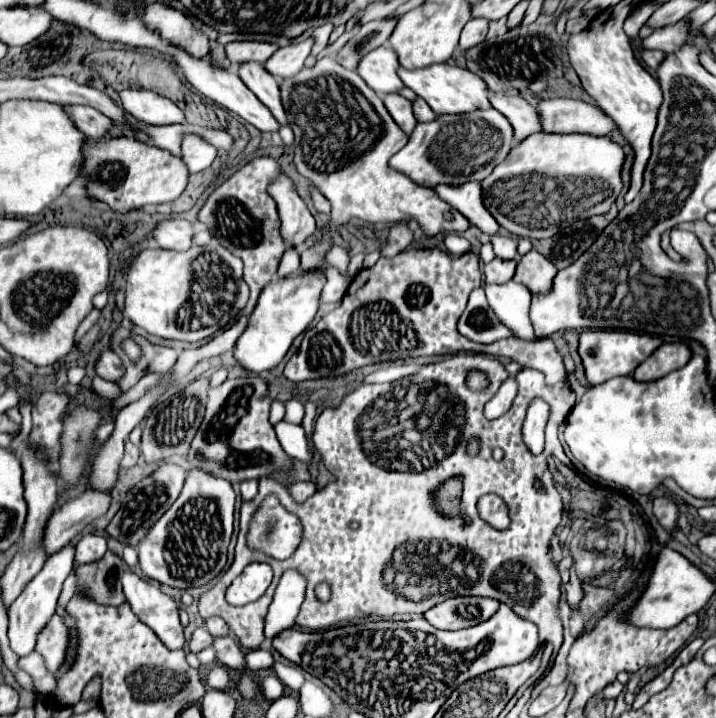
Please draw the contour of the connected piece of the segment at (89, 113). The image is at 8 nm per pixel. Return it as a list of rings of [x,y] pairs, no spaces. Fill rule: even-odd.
[[[63,106],[65,112],[69,112],[69,118],[73,120],[73,124],[91,140],[97,140],[97,138],[105,138],[109,134],[109,126],[111,126],[111,120],[97,112],[95,108],[91,106]]]

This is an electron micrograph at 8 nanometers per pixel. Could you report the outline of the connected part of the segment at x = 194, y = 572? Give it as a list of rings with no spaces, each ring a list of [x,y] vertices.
[[[191,468],[187,472],[185,486],[171,508],[149,528],[149,536],[137,544],[139,566],[151,580],[173,588],[205,586],[213,580],[227,562],[227,546],[233,532],[235,492],[229,480]]]

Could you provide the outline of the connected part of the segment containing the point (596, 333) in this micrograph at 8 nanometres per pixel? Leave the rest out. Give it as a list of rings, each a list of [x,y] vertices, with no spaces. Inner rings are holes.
[[[583,329],[579,333],[578,353],[581,354],[589,384],[601,384],[613,376],[631,374],[651,352],[661,346],[661,340],[647,334],[633,334],[621,330]]]

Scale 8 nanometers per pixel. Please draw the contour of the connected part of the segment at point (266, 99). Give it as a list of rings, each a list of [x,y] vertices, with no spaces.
[[[257,62],[241,64],[241,68],[237,68],[237,74],[249,86],[249,90],[255,92],[259,96],[259,100],[271,110],[275,120],[281,126],[285,126],[287,124],[287,114],[285,114],[283,104],[281,104],[279,82],[263,68],[263,64],[257,64]]]

